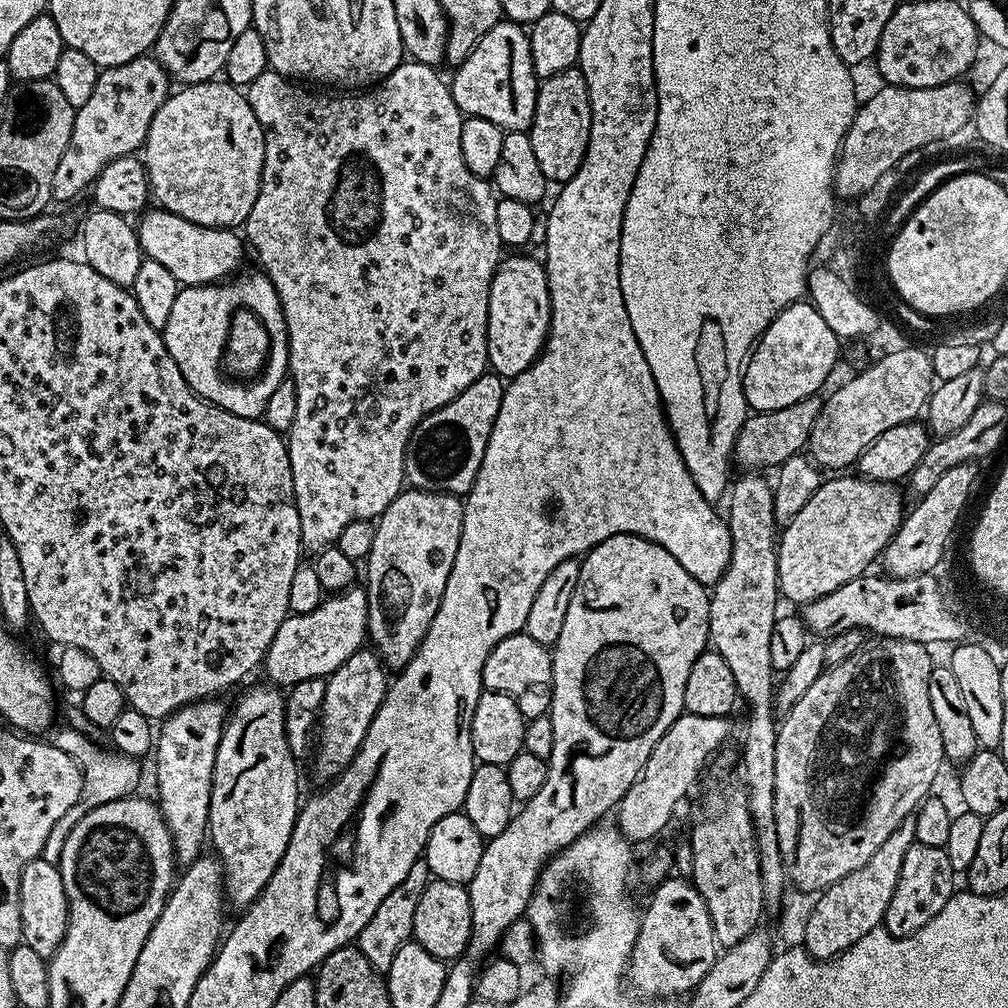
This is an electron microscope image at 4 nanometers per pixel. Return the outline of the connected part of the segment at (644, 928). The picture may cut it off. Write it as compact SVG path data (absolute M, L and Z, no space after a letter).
M665 878L651 889L648 909L643 909L638 938L626 965L626 980L644 998L680 996L691 993L714 966L718 945L706 902L691 879Z

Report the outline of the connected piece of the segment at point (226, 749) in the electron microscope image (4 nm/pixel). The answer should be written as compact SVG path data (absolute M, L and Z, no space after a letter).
M275 687L252 688L236 704L236 709L231 709L227 717L224 733L218 746L218 754L214 762L214 774L212 775L212 793L210 794L210 814L208 815L208 836L210 837L210 848L215 859L219 860L224 869L224 895L229 905L237 904L237 909L243 910L262 894L266 882L274 874L278 862L282 862L282 854L286 854L286 846L290 842L290 834L296 825L296 813L302 807L302 795L300 796L300 776L296 773L297 757L292 755L290 746L286 742L286 726L284 725L284 696Z

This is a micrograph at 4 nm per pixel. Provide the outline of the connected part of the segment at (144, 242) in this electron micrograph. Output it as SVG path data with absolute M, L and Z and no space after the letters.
M156 206L145 211L139 217L138 233L140 248L147 259L162 262L170 274L174 274L176 283L181 286L190 284L215 284L229 279L240 268L244 260L246 244L233 229L211 228L190 222L173 212L166 212Z

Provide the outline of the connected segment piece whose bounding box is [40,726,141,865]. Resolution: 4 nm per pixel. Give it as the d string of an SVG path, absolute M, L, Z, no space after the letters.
M69 726L62 727L54 737L56 748L64 753L74 757L81 769L81 792L80 801L74 804L66 812L62 818L58 818L54 822L54 827L46 838L46 846L43 847L40 858L54 865L59 865L62 854L62 848L66 844L66 838L70 834L70 830L78 824L78 822L86 816L92 809L96 809L100 805L105 805L106 802L120 800L124 796L133 795L139 788L140 782L140 766L141 764L135 757L122 755L115 751L101 748L99 743L89 740L84 734L70 728Z

